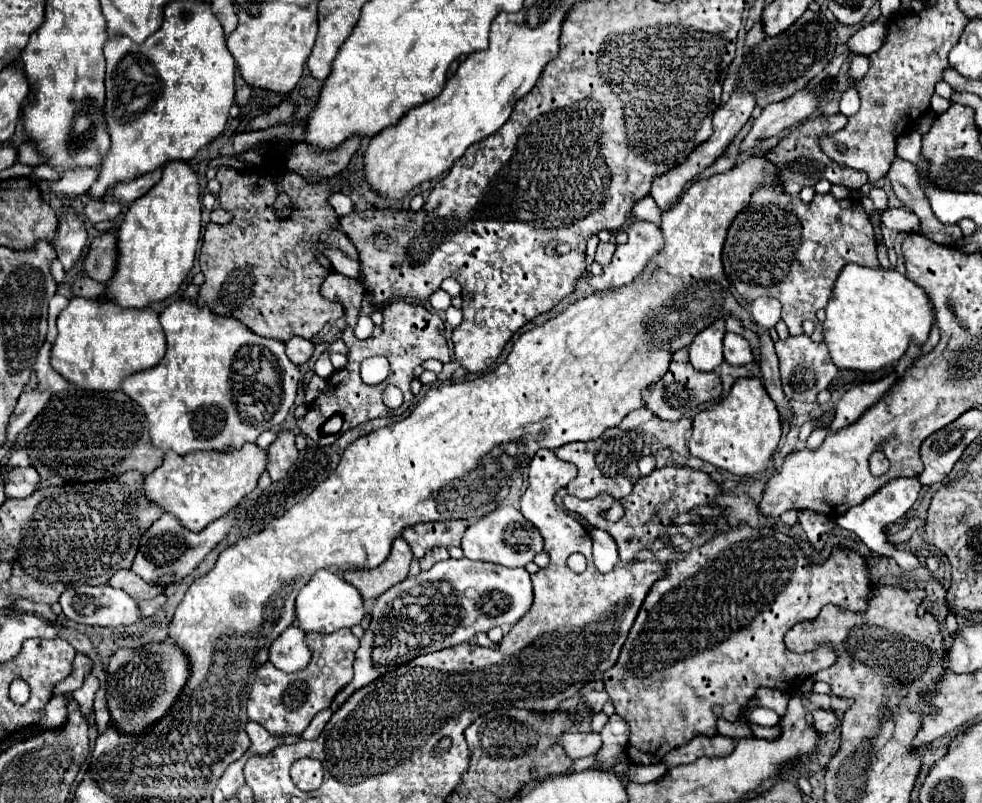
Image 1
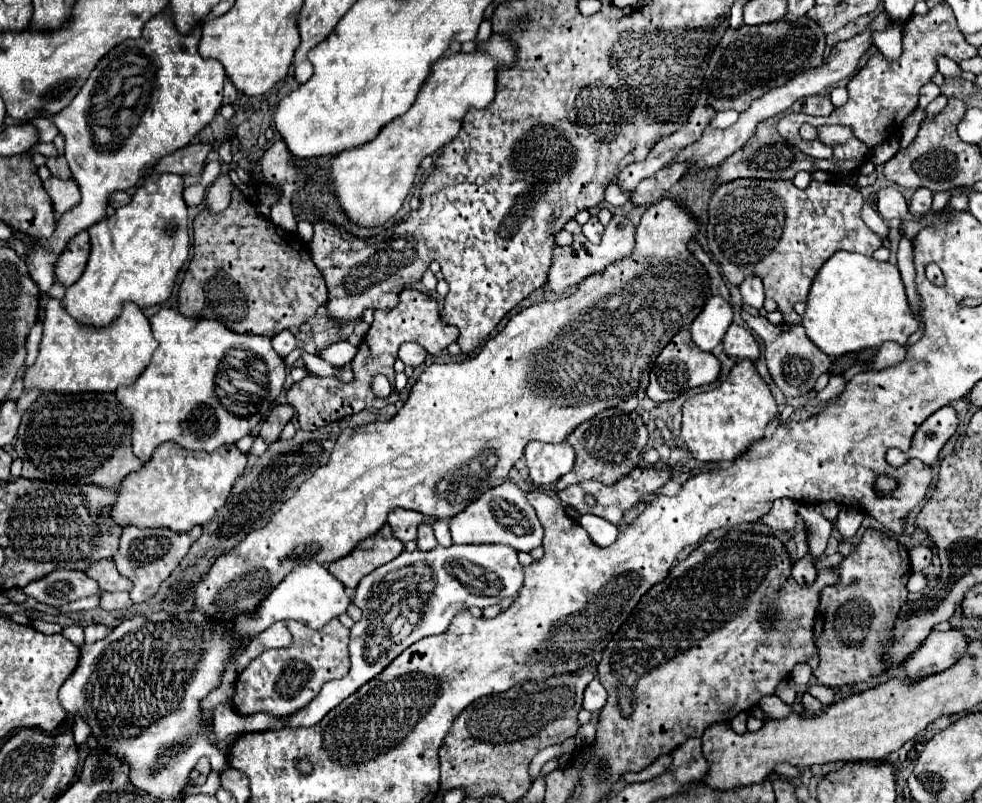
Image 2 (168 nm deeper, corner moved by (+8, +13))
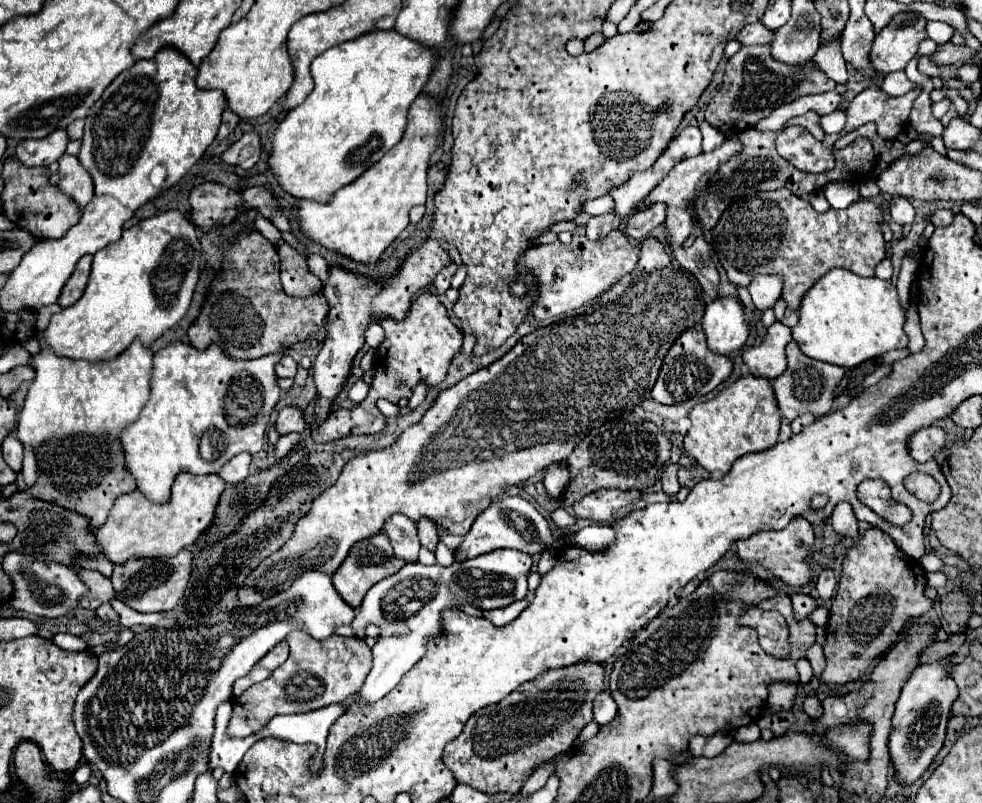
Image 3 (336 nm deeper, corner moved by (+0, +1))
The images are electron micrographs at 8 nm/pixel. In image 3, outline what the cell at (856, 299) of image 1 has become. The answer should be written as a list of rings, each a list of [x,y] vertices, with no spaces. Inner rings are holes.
[[[832,269],[824,277],[820,277],[810,291],[804,293],[802,305],[798,307],[798,325],[792,327],[792,339],[798,343],[800,351],[806,357],[832,363],[844,369],[852,369],[868,359],[880,357],[892,349],[908,347],[908,337],[904,333],[904,311],[898,303],[898,293],[890,281],[882,281],[878,277],[858,277],[846,269]]]

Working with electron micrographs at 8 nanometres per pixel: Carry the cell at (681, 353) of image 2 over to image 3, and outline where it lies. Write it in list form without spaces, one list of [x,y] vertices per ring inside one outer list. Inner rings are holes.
[[[686,329],[676,339],[676,343],[670,347],[668,355],[664,357],[664,363],[660,367],[660,375],[656,385],[652,387],[652,399],[658,403],[678,403],[692,397],[706,395],[714,391],[728,375],[732,373],[732,361],[728,355],[716,355],[706,345],[704,331],[698,329]]]

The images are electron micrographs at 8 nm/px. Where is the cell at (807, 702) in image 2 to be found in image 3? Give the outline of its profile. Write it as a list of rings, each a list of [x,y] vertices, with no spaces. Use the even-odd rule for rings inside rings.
[[[810,693],[810,695],[806,695],[806,699],[804,699],[804,711],[806,711],[806,715],[808,717],[812,717],[812,719],[818,719],[820,715],[822,715],[822,703],[818,701],[818,697],[814,695],[814,693]]]

